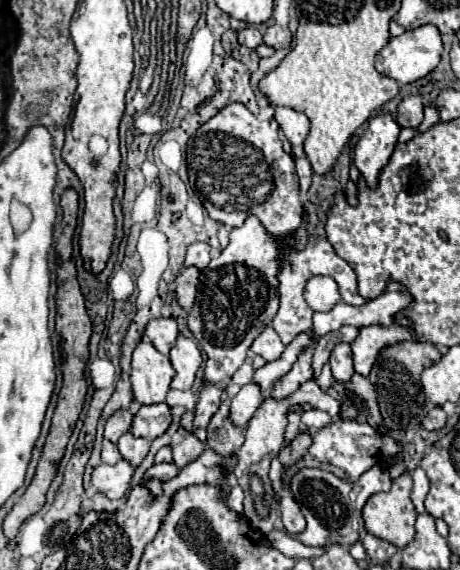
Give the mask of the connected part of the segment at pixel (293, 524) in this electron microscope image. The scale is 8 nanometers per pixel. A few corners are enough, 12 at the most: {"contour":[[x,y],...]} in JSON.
{"contour":[[289,490],[279,500],[283,526],[289,534],[305,530],[305,518]]}

